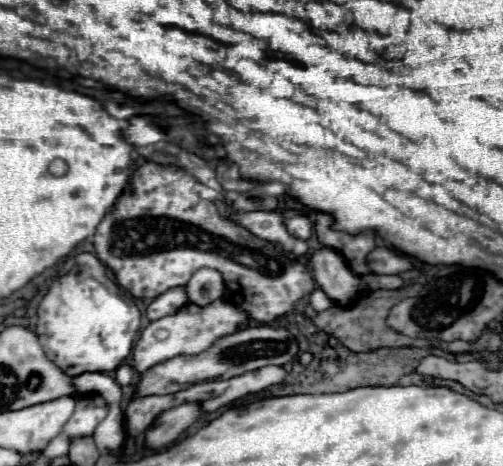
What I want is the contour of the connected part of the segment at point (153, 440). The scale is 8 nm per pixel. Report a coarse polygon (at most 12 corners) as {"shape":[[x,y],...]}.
{"shape":[[200,402],[162,412],[146,430],[146,444],[170,446],[198,420]]}

